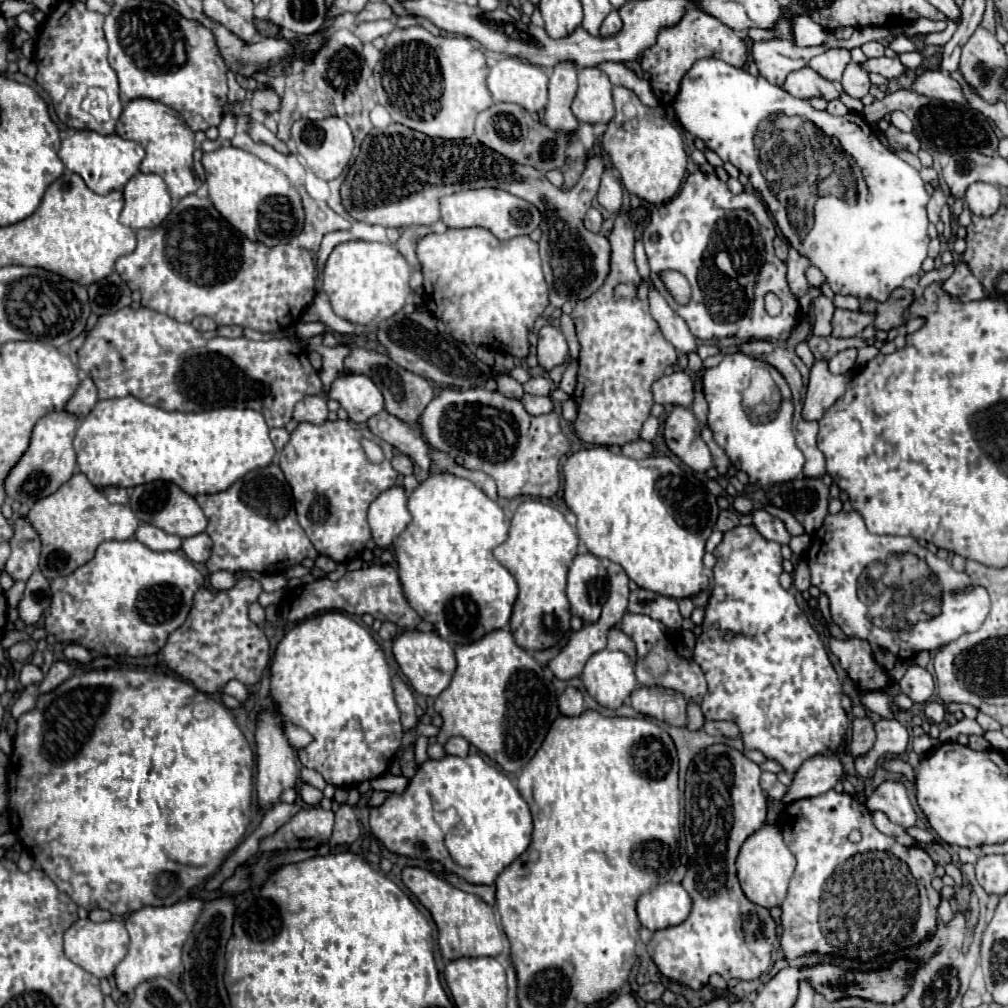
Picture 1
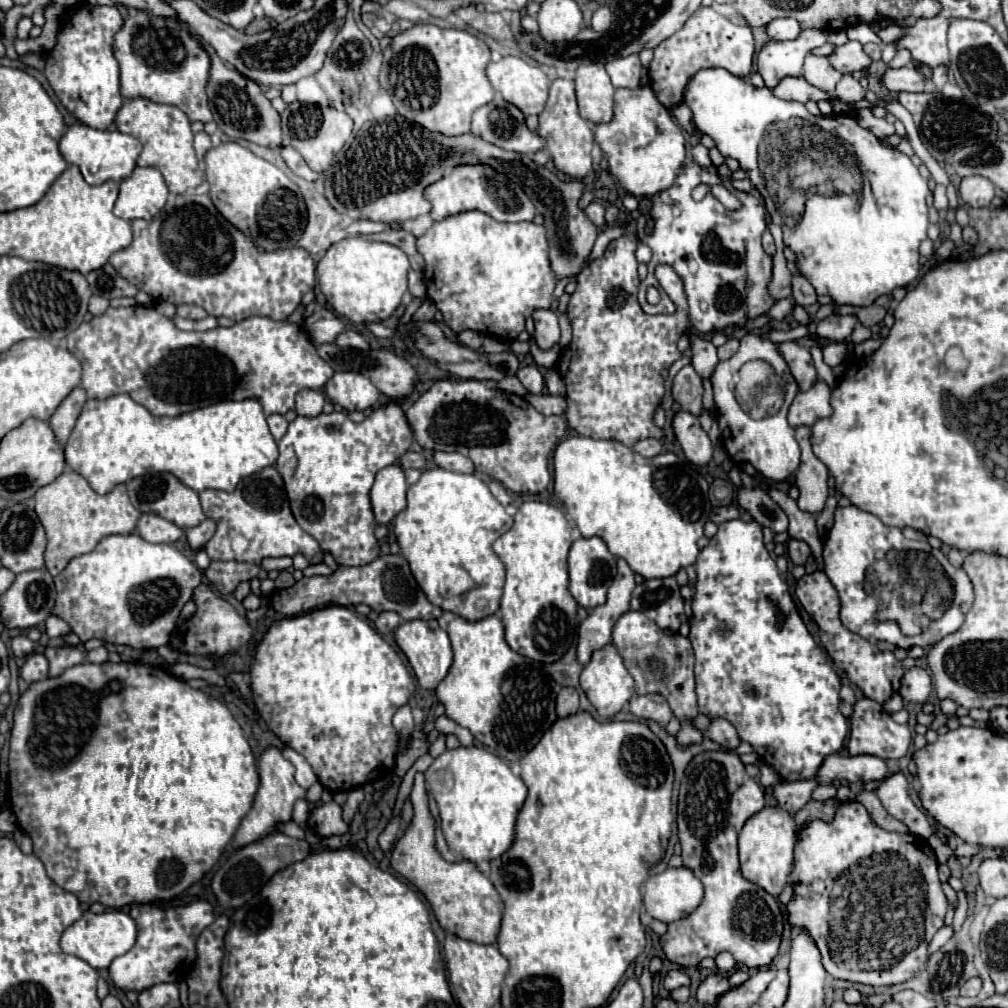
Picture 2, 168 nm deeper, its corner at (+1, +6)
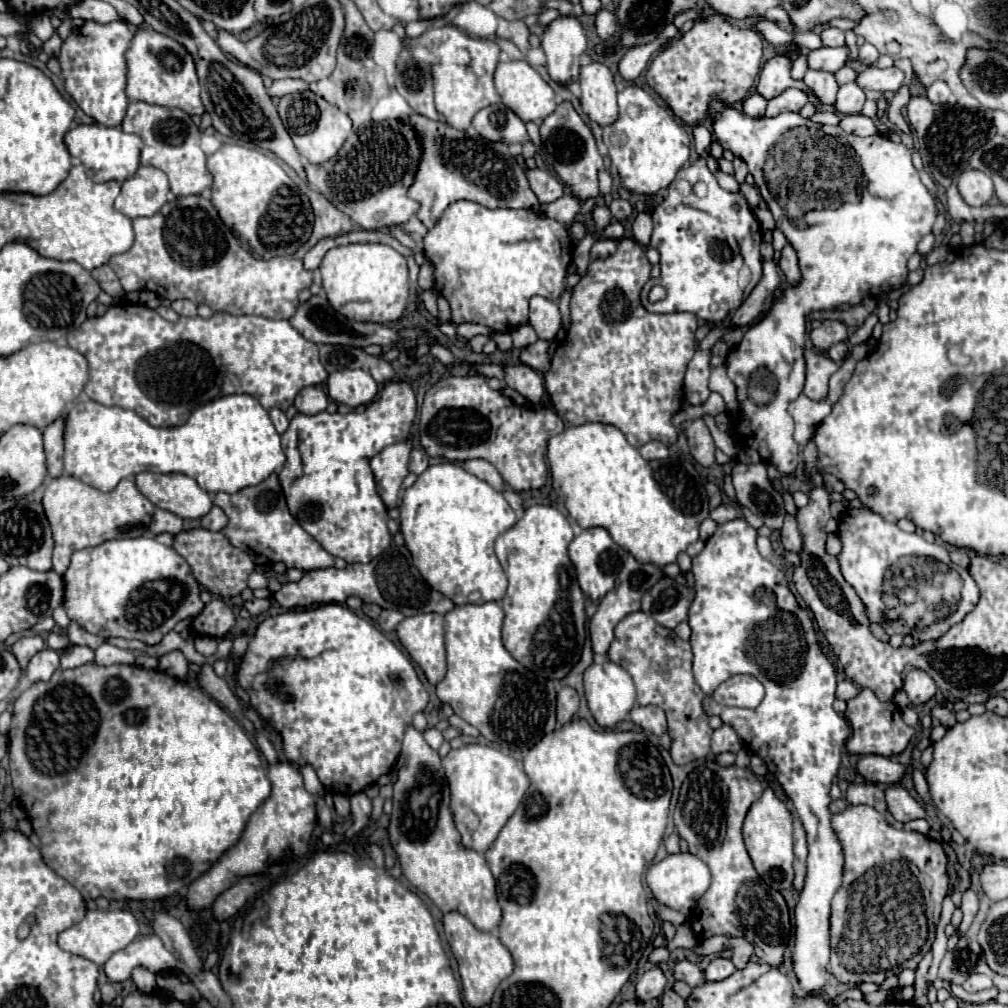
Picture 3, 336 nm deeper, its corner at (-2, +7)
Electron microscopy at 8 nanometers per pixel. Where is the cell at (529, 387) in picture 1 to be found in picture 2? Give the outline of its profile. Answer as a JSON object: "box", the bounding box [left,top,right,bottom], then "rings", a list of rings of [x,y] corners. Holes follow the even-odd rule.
{"box":[516,367,544,395],"rings":[[[522,367],[522,369],[518,369],[518,373],[516,373],[516,377],[522,381],[522,385],[530,391],[530,393],[534,393],[534,395],[538,395],[538,393],[542,393],[542,389],[544,389],[544,377],[542,377],[542,373],[538,371],[538,367]]]}

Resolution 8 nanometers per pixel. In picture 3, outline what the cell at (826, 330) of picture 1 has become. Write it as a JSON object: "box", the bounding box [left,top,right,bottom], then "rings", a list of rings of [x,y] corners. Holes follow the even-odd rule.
{"box":[779,244,801,284],"rings":[[[787,244],[787,246],[781,250],[779,268],[781,268],[781,272],[785,274],[785,278],[787,278],[789,284],[797,284],[797,282],[801,280],[801,272],[799,272],[799,266],[797,266],[797,254],[795,254],[795,250],[791,248],[791,244]]]}

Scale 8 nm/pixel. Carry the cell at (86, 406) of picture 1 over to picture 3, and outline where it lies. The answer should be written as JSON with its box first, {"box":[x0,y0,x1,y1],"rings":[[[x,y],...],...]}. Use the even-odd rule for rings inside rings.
{"box":[43,418,63,478],"rings":[[[63,418],[43,430],[43,448],[47,456],[47,478],[63,476]]]}

